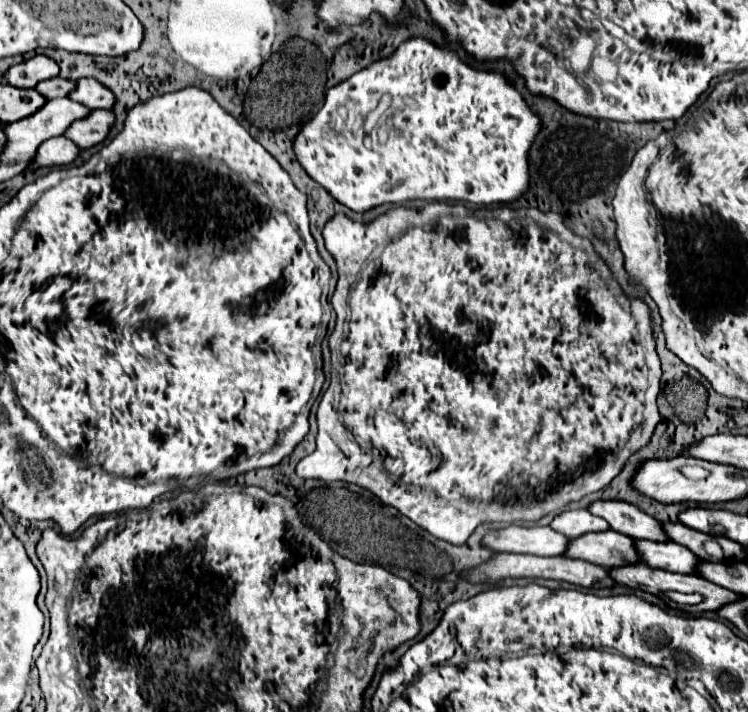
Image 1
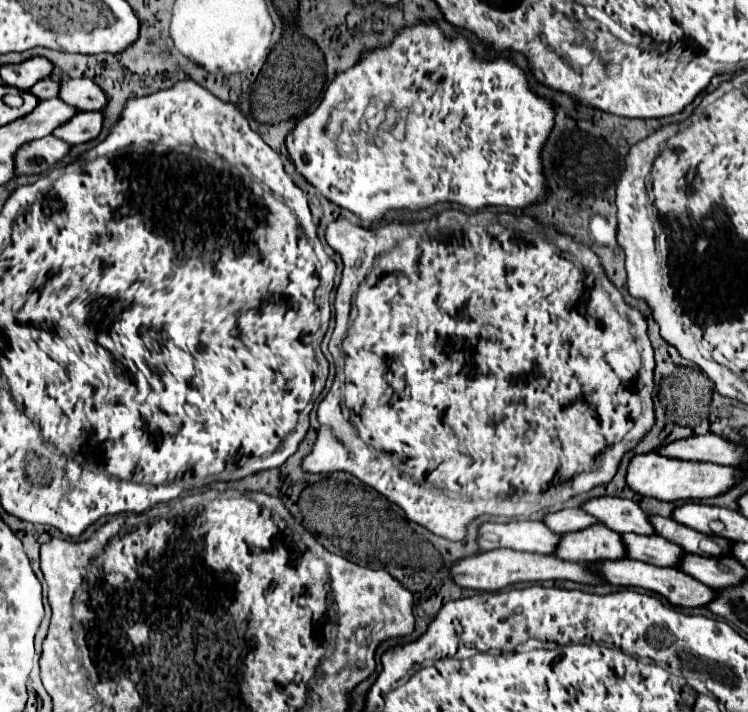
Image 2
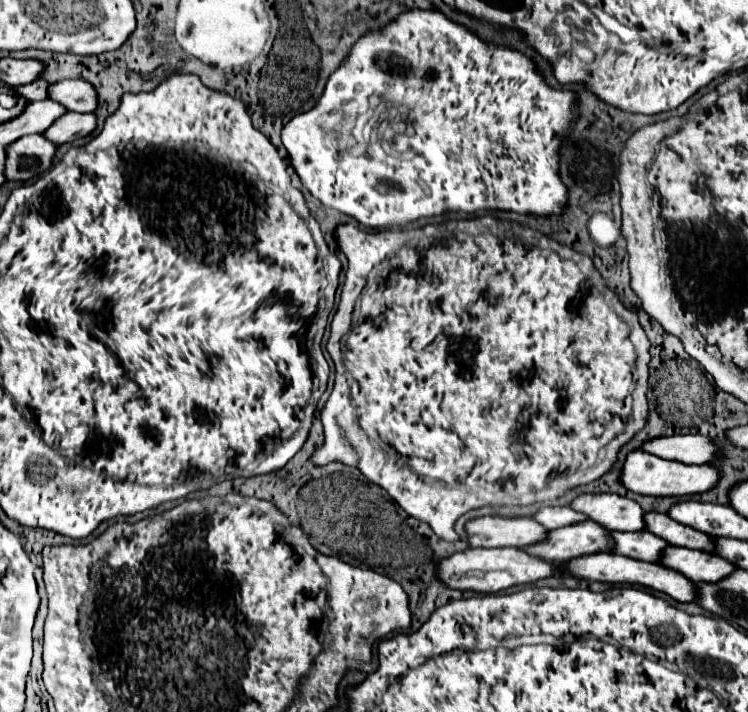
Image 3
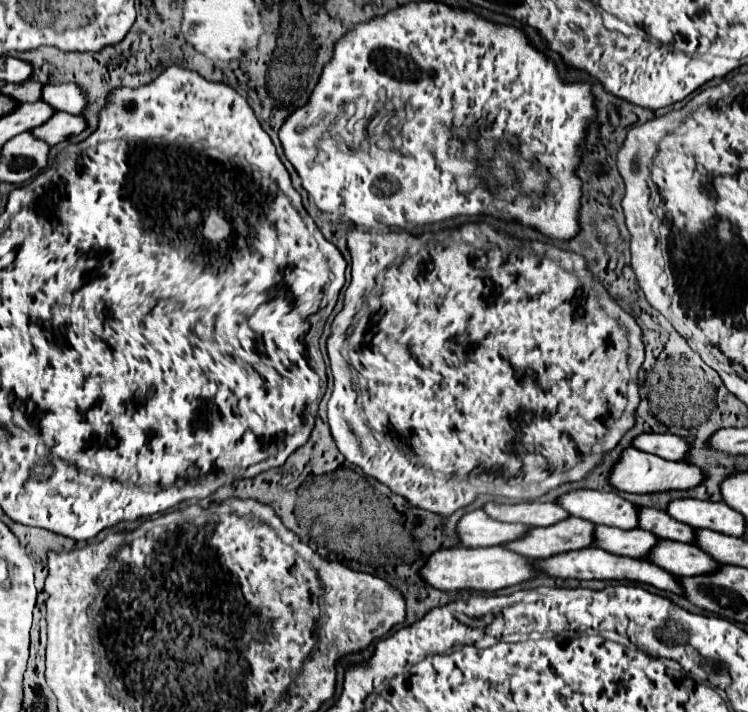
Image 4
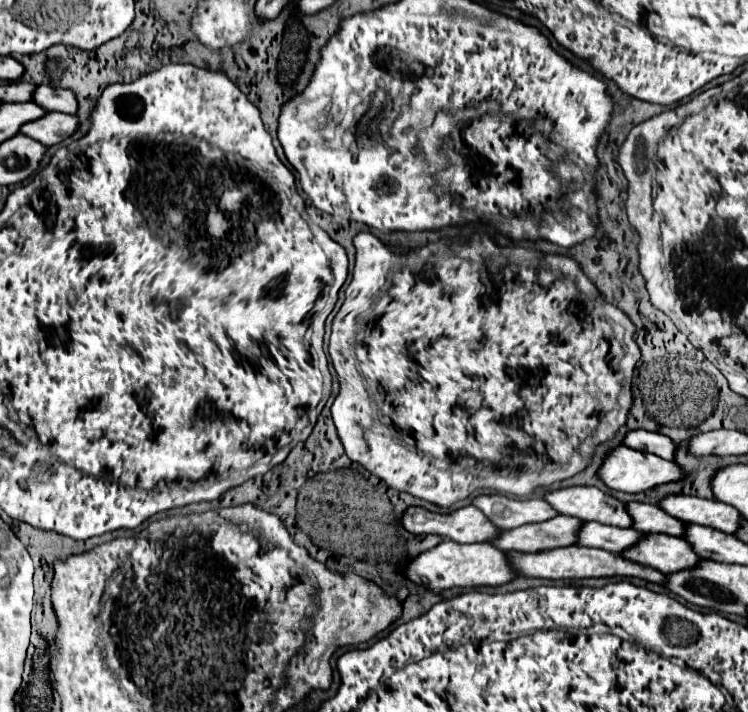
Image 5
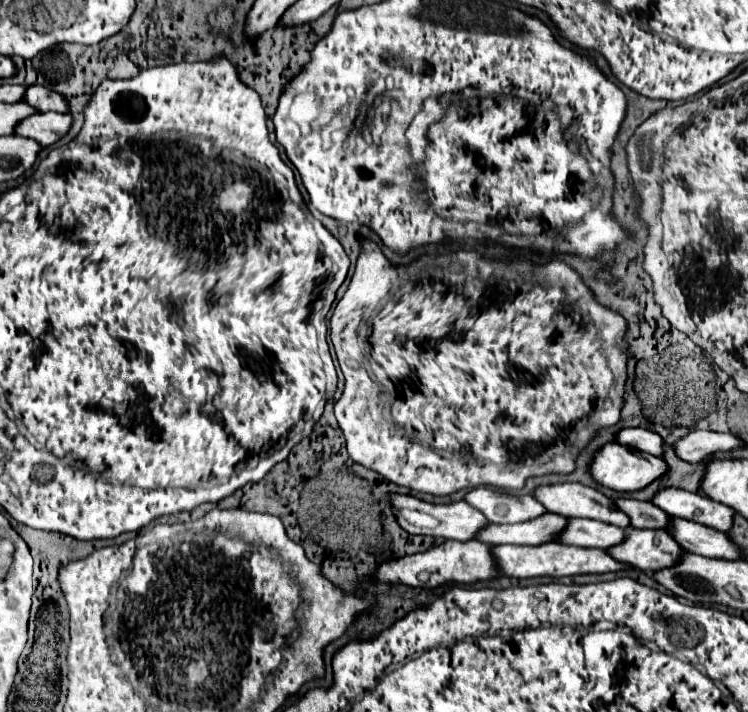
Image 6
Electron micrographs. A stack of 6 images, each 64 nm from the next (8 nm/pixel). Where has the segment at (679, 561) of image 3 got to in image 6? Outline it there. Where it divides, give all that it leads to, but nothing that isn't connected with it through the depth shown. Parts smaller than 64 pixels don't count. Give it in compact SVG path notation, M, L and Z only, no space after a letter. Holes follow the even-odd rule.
M626 528L626 540L608 550L618 562L626 562L642 572L656 572L670 568L680 558L680 544L666 530L636 530Z

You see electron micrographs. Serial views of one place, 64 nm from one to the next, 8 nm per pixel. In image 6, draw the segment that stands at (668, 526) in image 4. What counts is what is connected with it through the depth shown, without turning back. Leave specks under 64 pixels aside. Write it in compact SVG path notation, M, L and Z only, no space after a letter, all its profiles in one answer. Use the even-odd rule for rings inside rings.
M616 500L618 508L622 508L630 516L630 526L638 530L668 530L670 516L662 512L652 502L640 502L640 500Z

